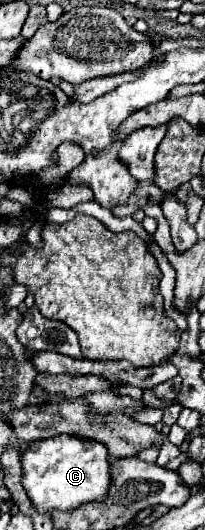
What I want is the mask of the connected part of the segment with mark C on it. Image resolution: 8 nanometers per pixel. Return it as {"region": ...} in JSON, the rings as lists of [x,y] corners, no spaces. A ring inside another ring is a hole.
{"region":[[[54,436],[48,440],[32,442],[22,454],[24,488],[40,514],[52,510],[76,510],[90,502],[104,502],[110,492],[110,462],[108,450],[102,442],[80,436]]]}

